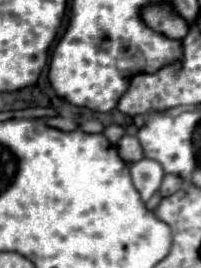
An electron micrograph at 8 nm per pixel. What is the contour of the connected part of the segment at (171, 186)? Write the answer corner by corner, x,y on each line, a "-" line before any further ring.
164,175
164,181
162,181
162,187
160,187
160,193
162,193
162,197
168,197
168,195
176,193
182,185
184,185
184,181
178,179
178,175

